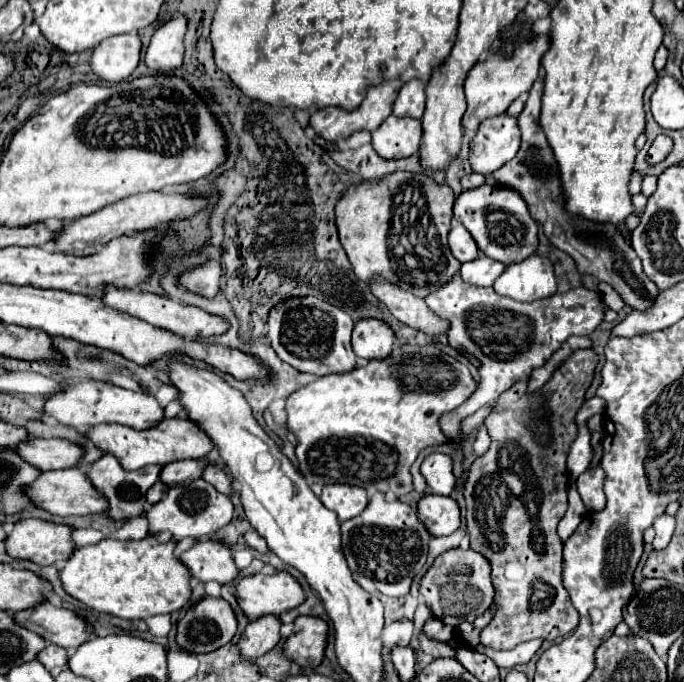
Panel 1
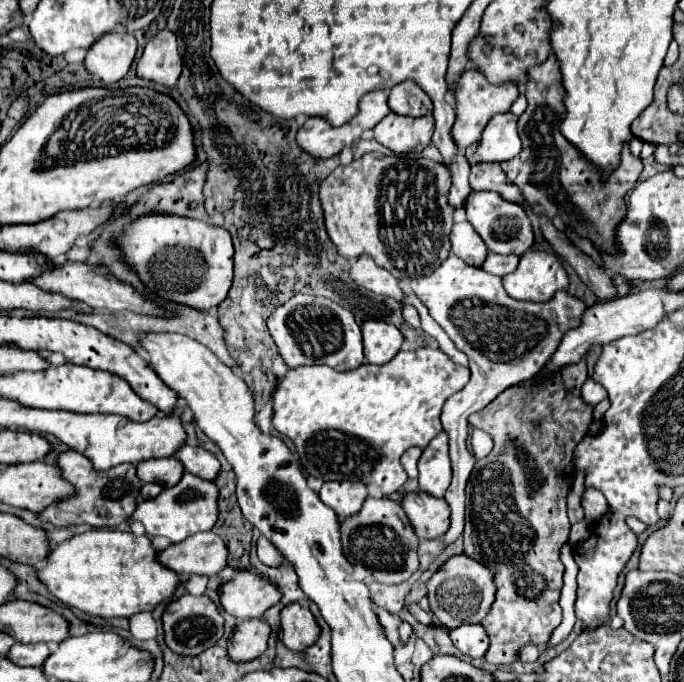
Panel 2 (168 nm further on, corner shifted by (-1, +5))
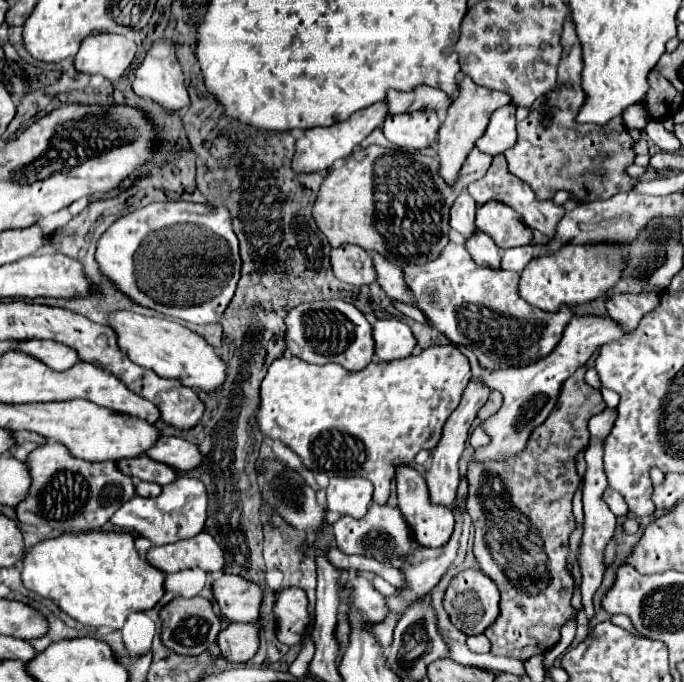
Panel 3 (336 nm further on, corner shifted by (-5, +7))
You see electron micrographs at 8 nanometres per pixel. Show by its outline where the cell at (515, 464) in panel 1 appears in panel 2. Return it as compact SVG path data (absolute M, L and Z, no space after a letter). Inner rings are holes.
M582 359L580 363L556 371L540 385L524 383L502 391L490 405L468 419L472 427L486 431L494 441L494 449L484 459L476 461L468 479L464 529L464 553L494 573L498 589L490 613L482 621L482 627L490 637L484 659L492 665L510 665L518 661L518 653L524 645L544 645L562 621L562 609L558 605L564 575L560 549L570 535L566 495L570 491L570 475L574 479L572 451L588 433L594 413L594 407L584 403L580 395L586 377L586 359Z

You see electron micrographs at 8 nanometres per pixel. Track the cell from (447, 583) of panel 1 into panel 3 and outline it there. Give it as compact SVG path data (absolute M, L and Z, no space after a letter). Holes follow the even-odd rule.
M466 569L460 571L452 577L446 593L444 593L444 609L450 617L450 621L466 635L478 635L484 633L486 627L490 627L500 609L498 609L498 601L500 601L500 591L494 585L494 581L488 579L488 575L484 575L480 569Z

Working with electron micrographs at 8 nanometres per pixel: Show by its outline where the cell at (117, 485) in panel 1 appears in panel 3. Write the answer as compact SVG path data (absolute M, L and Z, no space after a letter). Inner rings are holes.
M48 441L30 453L30 475L32 487L28 497L16 507L20 523L34 527L48 527L56 531L92 531L100 529L110 521L114 511L132 499L134 483L128 475L118 471L118 465L112 461L106 463L88 463L76 459L66 451L66 445ZM86 487L86 501L84 501Z

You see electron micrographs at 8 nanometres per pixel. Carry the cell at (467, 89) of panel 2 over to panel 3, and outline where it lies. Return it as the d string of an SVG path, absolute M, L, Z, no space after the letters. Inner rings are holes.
M462 77L460 79L460 95L456 101L452 101L452 105L448 107L448 115L446 121L442 123L440 131L438 131L438 139L440 139L440 149L438 149L438 159L440 159L440 175L448 181L454 183L454 179L458 177L458 171L466 159L466 155L472 151L472 147L476 145L476 141L484 135L490 115L498 109L510 103L510 95L502 93L502 91L494 91L482 85L476 85L470 77Z

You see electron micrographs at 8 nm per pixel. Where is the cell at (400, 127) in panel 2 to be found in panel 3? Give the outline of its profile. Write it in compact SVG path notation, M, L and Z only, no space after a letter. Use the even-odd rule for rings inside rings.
M430 109L388 115L384 121L384 135L390 143L402 149L426 149L438 137L438 115Z

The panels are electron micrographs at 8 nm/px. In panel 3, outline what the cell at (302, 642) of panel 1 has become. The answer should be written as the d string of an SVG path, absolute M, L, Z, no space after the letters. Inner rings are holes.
M288 587L276 597L274 613L278 617L278 639L292 647L298 645L308 631L312 619L308 613L306 593L298 587Z

